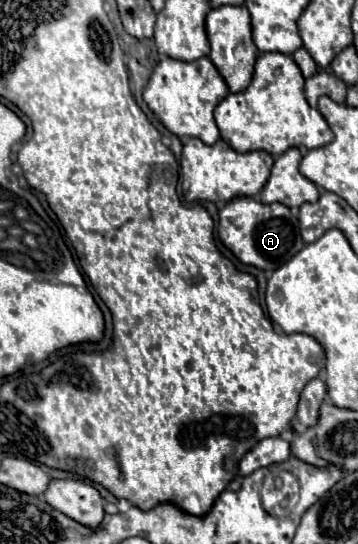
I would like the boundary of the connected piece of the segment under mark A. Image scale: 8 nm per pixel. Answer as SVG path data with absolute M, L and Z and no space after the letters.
M238 197L224 205L220 211L218 237L236 255L236 259L262 271L282 267L288 259L292 259L292 255L296 255L296 251L304 247L298 231L298 219L292 215L292 211L282 203L264 205L254 197Z

